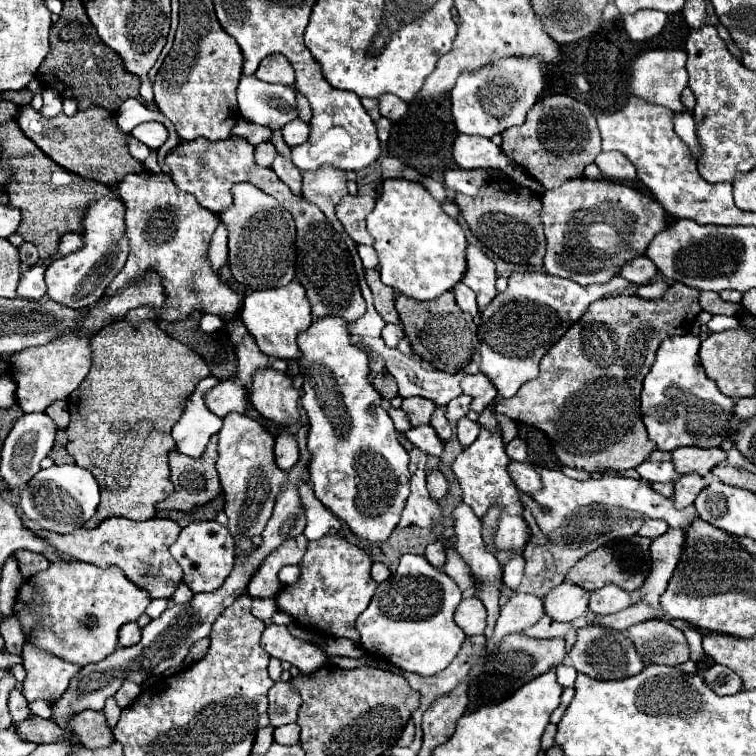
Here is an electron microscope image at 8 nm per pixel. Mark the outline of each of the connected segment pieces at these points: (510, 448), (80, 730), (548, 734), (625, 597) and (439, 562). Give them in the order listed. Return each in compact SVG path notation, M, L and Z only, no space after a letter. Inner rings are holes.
M513 439L507 447L505 447L509 459L513 461L525 461L527 459L527 445L521 439Z
M87 709L83 713L77 713L75 717L69 717L67 725L79 737L79 743L83 743L87 749L107 747L115 743L103 711L95 713L93 709Z
M549 723L545 727L545 733L541 737L541 751L549 751L553 747L553 743L555 743L555 729L557 729L557 725L553 725L553 723Z
M605 585L597 591L591 591L589 611L595 615L611 615L611 613L617 613L629 605L633 605L631 593L617 585Z
M435 541L435 543L427 545L427 549L425 549L425 559L427 559L433 567L443 569L443 565L445 565L445 545L443 545L443 541Z

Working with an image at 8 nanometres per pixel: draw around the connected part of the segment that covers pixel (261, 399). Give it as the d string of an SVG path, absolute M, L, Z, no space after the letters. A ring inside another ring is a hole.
M271 367L259 369L251 387L253 407L279 427L299 421L299 391L293 387L293 379Z

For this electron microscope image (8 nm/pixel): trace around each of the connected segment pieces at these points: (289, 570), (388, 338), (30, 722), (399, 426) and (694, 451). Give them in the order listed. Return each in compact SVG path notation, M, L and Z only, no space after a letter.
M287 565L279 571L279 581L283 587L297 583L297 579L299 579L299 565Z
M387 323L387 325L383 327L383 339L385 339L385 343L387 343L389 347L397 347L397 345L399 345L399 341L401 341L403 337L405 337L405 333L403 333L401 325Z
M31 715L23 723L15 723L15 727L25 741L33 743L57 743L65 739L65 731L53 719L41 719L37 715Z
M387 407L387 413L389 413L389 417L393 419L393 423L395 423L395 429L397 429L397 431L405 433L405 431L409 431L409 429L411 429L411 425L409 425L409 417L407 417L401 409Z
M679 447L679 449L673 449L671 453L673 453L675 471L681 475L699 473L705 477L715 465L725 461L725 451L719 447L709 447L709 449Z

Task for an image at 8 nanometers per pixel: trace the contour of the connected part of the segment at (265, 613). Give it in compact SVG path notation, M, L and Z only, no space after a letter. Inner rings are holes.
M253 599L253 615L261 621L269 621L271 615L277 611L275 599Z

